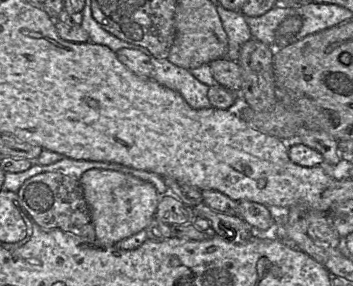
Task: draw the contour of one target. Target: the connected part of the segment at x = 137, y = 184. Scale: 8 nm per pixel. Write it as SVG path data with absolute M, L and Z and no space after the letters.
M89 169L81 175L79 183L90 210L96 242L103 245L114 245L145 229L162 197L151 183L113 170Z

